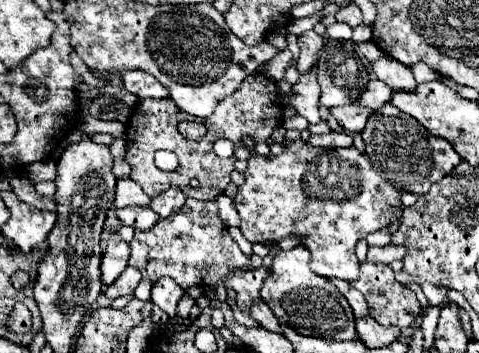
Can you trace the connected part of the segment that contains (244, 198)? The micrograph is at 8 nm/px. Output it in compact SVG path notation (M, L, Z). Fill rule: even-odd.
M296 140L288 144L288 148L278 156L258 156L254 154L248 160L248 168L244 172L246 182L238 188L234 204L240 214L240 230L252 244L272 244L280 242L288 236L296 236L302 246L312 252L312 270L324 278L340 278L352 282L358 278L360 262L356 258L356 244L366 234L382 230L390 224L392 218L400 218L402 204L400 192L392 188L384 178L376 174L368 156L360 154L352 148L318 148L308 142Z

